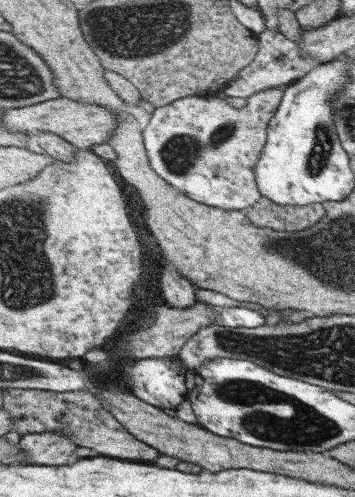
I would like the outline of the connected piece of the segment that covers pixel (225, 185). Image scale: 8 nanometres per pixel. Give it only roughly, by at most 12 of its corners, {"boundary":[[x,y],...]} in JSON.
{"boundary":[[287,86],[233,110],[215,92],[161,106],[153,170],[195,202],[241,212]]}

